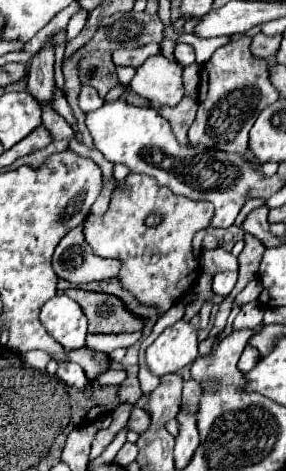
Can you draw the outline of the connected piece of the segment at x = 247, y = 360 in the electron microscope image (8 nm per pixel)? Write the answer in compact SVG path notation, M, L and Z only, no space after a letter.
M246 344L242 356L240 356L240 362L238 362L238 368L242 372L248 372L248 368L254 368L256 366L256 348L252 348L252 344Z

